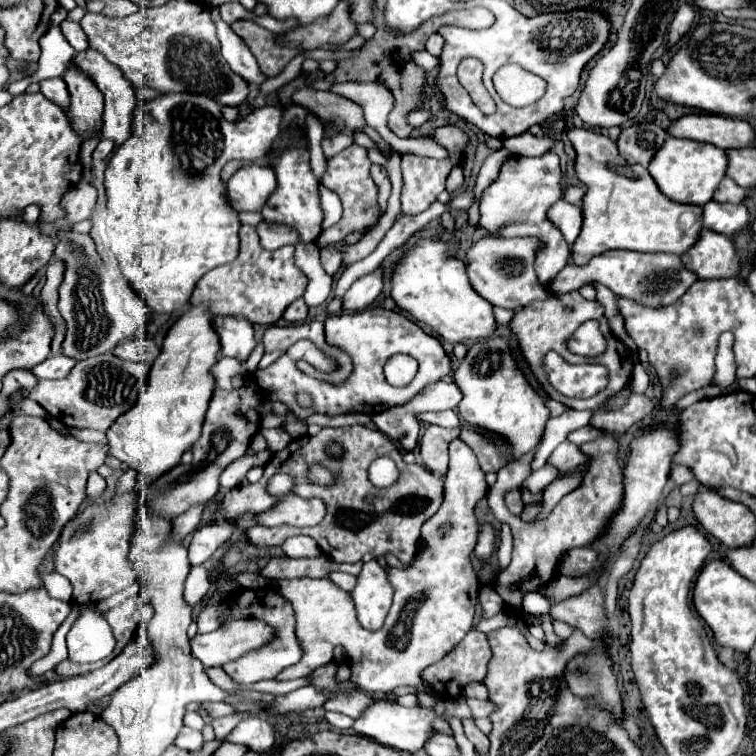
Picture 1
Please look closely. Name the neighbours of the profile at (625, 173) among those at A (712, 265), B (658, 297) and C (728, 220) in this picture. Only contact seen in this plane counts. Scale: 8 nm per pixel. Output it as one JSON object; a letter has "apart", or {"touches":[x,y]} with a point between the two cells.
{"A":{"touches":[692,243]},"B":{"touches":[625,249]},"C":{"touches":[701,217]}}

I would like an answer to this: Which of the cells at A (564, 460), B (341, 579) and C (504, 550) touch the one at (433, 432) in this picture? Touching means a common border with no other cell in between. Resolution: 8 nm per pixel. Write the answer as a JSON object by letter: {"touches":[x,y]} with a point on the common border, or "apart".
{"A":"apart","B":"apart","C":"apart"}

